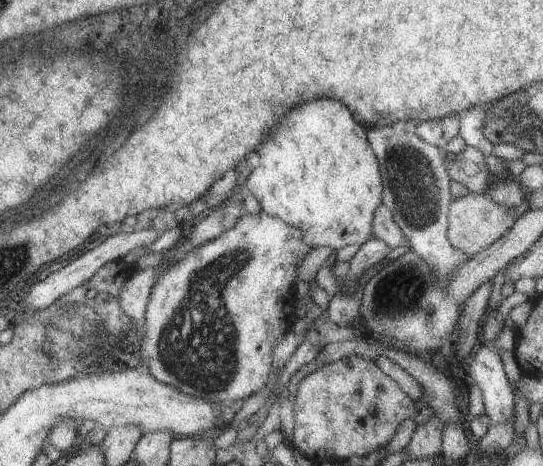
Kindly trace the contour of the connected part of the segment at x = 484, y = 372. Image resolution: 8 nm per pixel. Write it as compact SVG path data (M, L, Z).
M481 346L479 349L475 349L474 355L470 354L471 361L468 365L462 367L461 374L469 374L472 383L476 383L477 387L482 393L482 399L484 403L484 413L489 417L491 423L503 425L506 422L515 421L515 400L508 382L506 373L502 366L502 359L499 352L495 349Z

